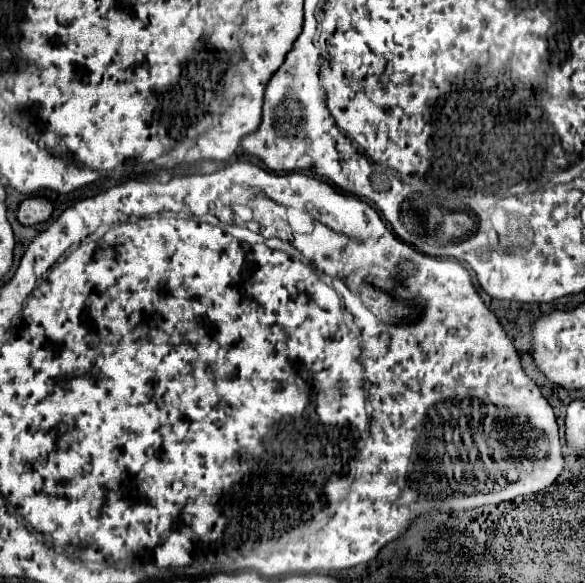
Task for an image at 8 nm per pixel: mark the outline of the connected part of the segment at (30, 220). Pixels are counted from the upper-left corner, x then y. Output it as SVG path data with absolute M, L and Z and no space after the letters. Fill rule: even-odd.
M28 197L18 207L18 221L26 227L48 221L50 215L52 215L52 203L44 197Z

